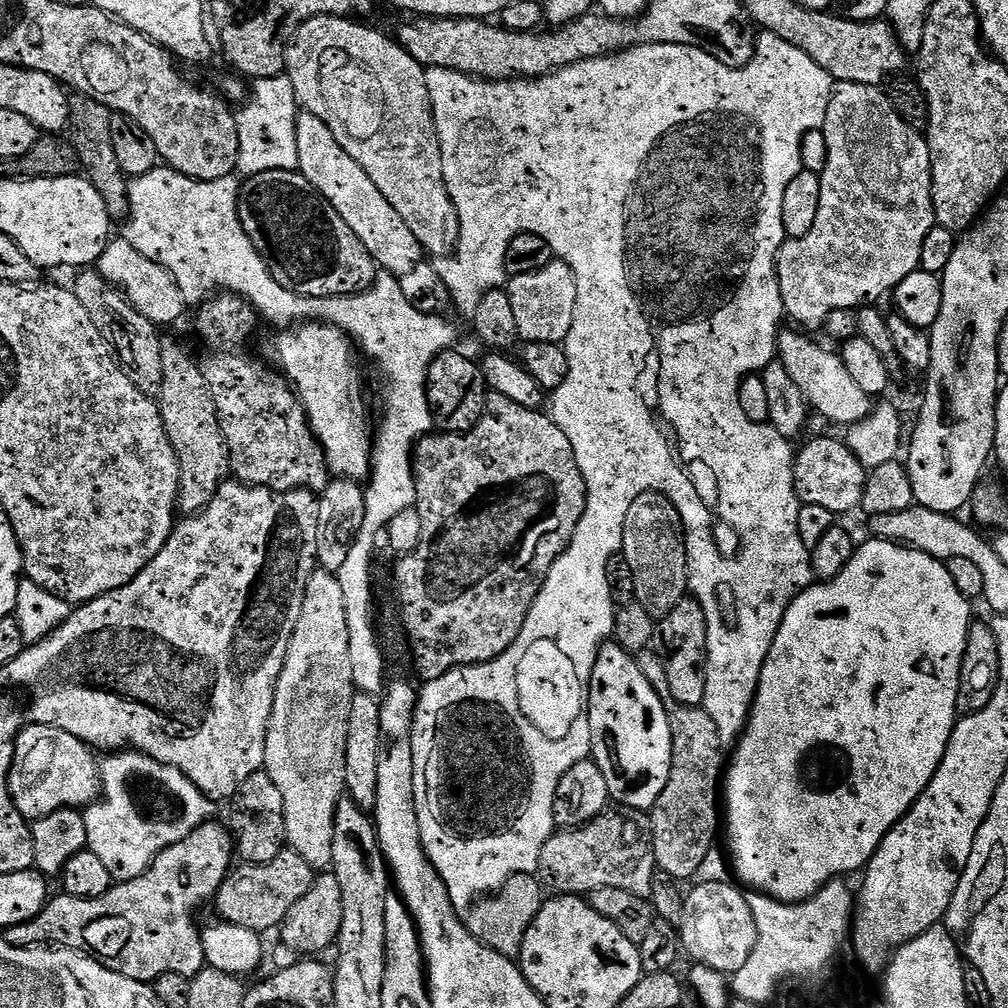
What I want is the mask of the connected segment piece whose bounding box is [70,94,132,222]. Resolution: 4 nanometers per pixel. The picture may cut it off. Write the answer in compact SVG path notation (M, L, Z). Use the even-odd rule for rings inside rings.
M83 94L71 97L72 118L70 121L70 139L78 150L78 158L83 175L102 194L102 202L106 202L108 217L114 222L124 222L132 211L128 197L129 177L124 175L122 166L118 166L118 157L114 154L114 141L110 139L110 122L114 115L112 109L94 98Z

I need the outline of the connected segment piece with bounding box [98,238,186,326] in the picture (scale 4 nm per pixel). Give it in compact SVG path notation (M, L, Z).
M109 239L106 250L100 255L98 270L154 325L172 324L186 311L182 290L178 288L178 282L174 282L174 274L170 274L166 266L150 262L146 254L138 254L128 240Z

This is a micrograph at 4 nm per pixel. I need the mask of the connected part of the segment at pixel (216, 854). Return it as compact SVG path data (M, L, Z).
M205 822L180 842L168 845L152 864L138 878L132 881L113 883L106 894L98 898L74 898L67 894L53 895L44 909L32 920L22 922L13 928L5 928L2 939L10 946L34 948L52 945L73 948L75 952L85 952L110 970L126 978L154 982L162 974L182 974L189 978L198 975L206 967L204 959L204 938L201 925L196 925L196 911L204 900L211 901L234 867L234 841L232 833L217 822Z

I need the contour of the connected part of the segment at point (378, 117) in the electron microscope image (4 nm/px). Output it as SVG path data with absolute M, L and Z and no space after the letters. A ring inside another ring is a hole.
M315 16L307 20L305 24L300 25L297 32L294 33L290 43L286 48L286 75L290 82L294 82L294 94L296 95L299 107L305 112L310 112L322 118L326 126L330 126L330 134L338 138L338 146L350 154L370 174L370 182L382 190L382 198L402 214L402 222L414 230L414 238L418 238L420 245L424 247L425 253L436 255L436 258L451 256L455 252L458 242L460 241L460 219L458 210L448 193L446 178L442 174L442 150L440 149L440 139L436 133L436 123L432 113L432 103L430 102L430 90L426 90L426 69L423 64L418 63L413 56L400 45L395 39L383 36L376 28L367 28L364 22L357 22L355 19L346 16Z

